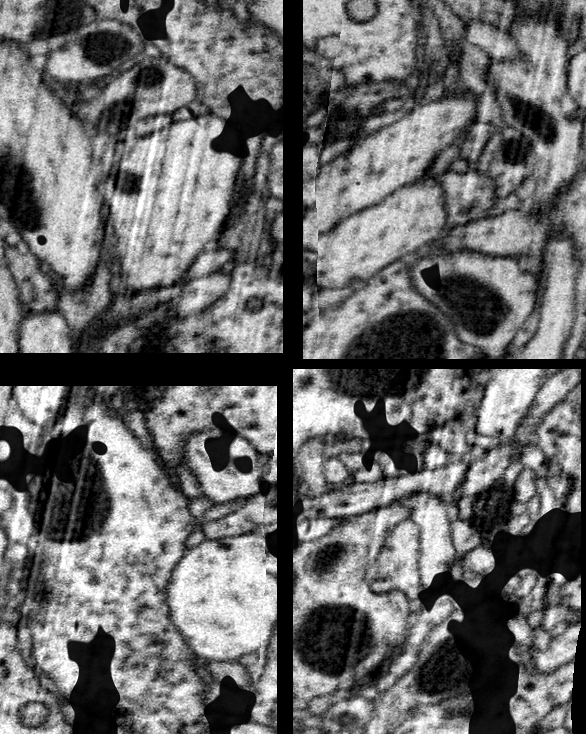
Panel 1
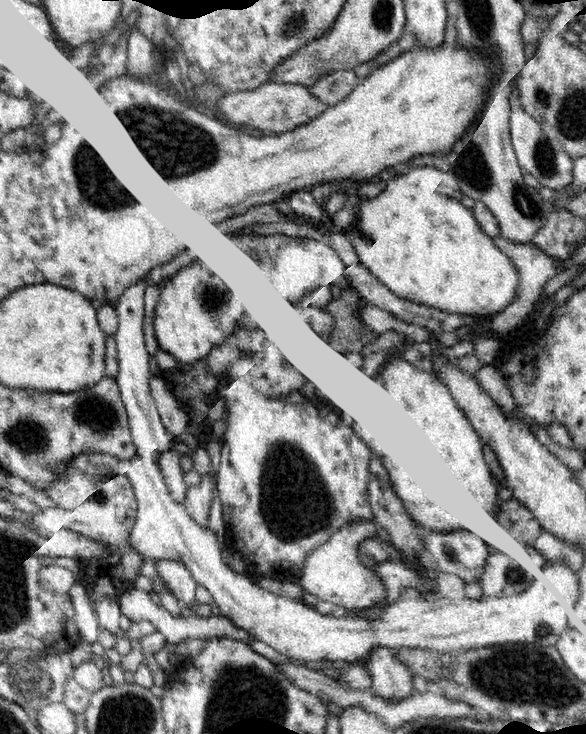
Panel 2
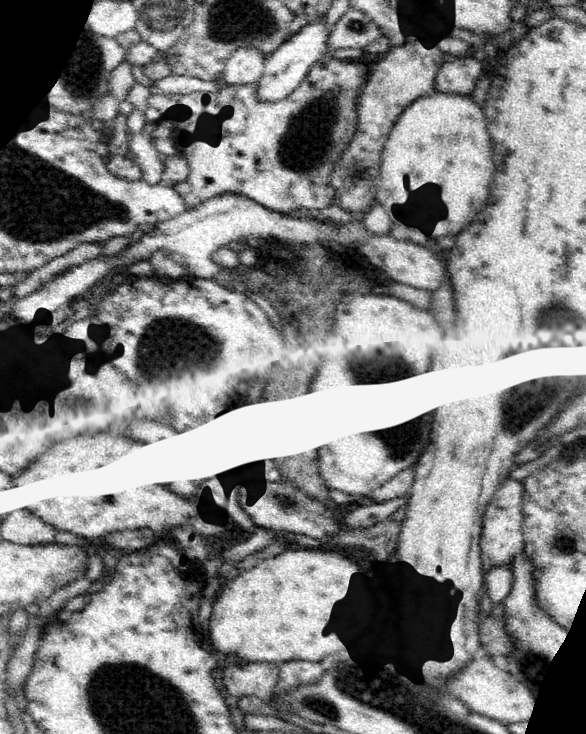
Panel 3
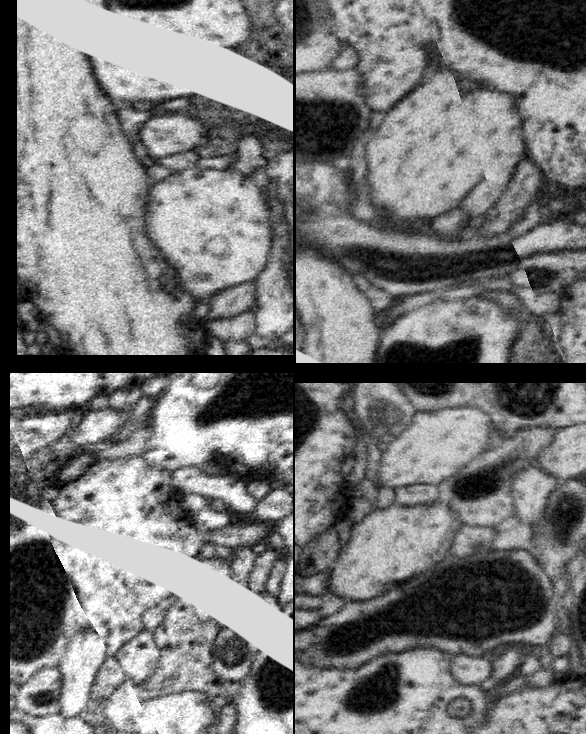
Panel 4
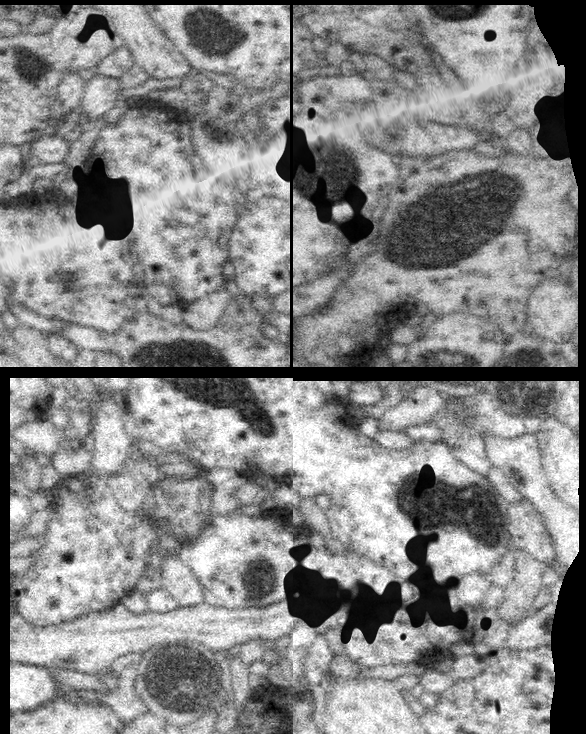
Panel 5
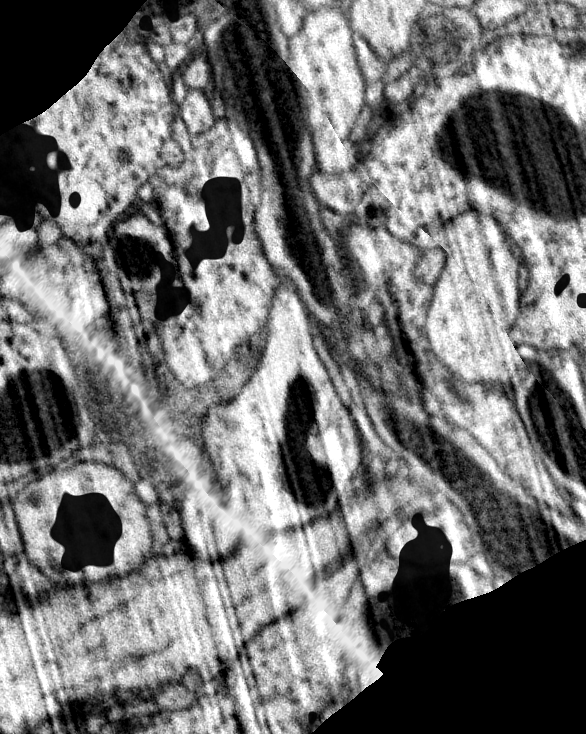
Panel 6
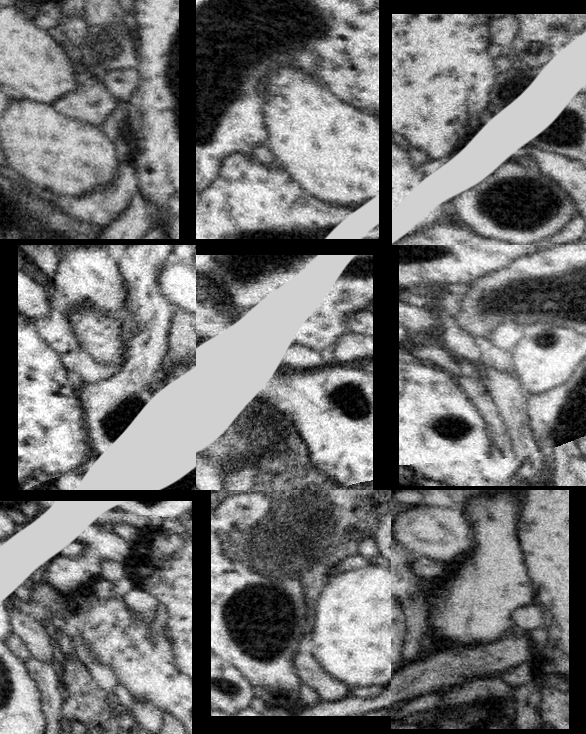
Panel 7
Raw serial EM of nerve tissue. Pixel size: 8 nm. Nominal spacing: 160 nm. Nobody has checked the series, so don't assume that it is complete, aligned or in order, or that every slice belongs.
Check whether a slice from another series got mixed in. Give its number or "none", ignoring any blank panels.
5

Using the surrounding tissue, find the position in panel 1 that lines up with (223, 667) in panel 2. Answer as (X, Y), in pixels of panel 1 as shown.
(553, 435)

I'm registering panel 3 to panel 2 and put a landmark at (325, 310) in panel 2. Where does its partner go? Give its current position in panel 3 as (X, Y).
(310, 481)

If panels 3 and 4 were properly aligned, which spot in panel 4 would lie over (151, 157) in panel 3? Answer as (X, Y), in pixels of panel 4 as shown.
(197, 483)

